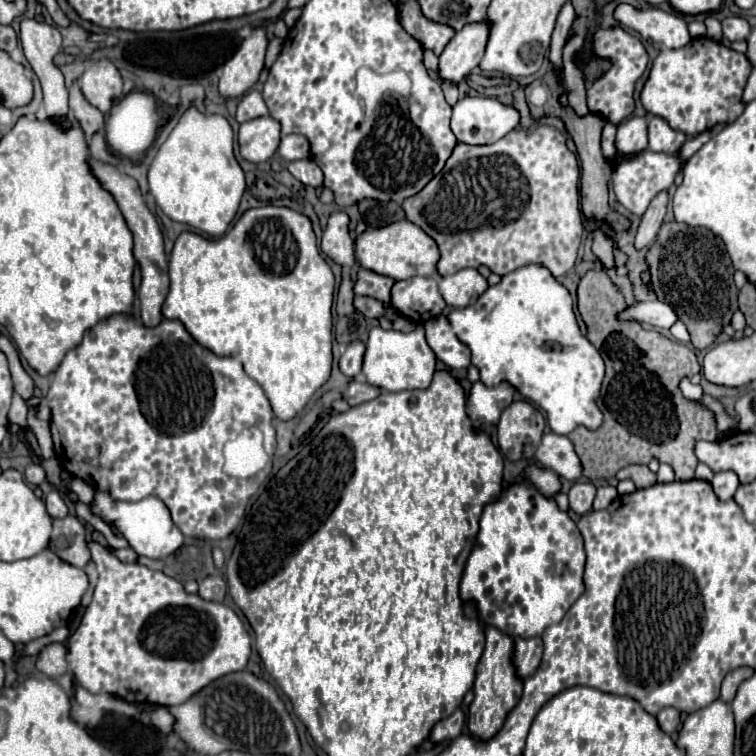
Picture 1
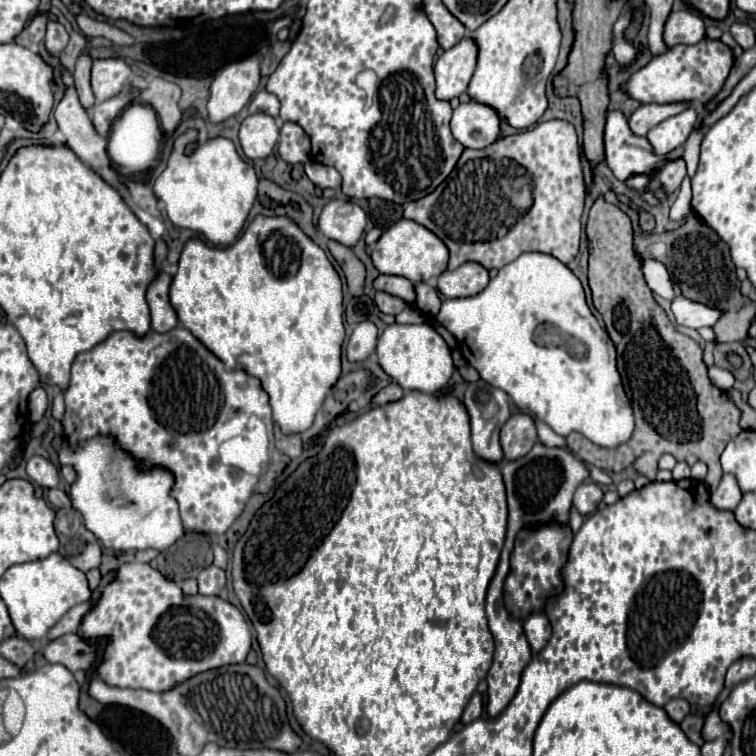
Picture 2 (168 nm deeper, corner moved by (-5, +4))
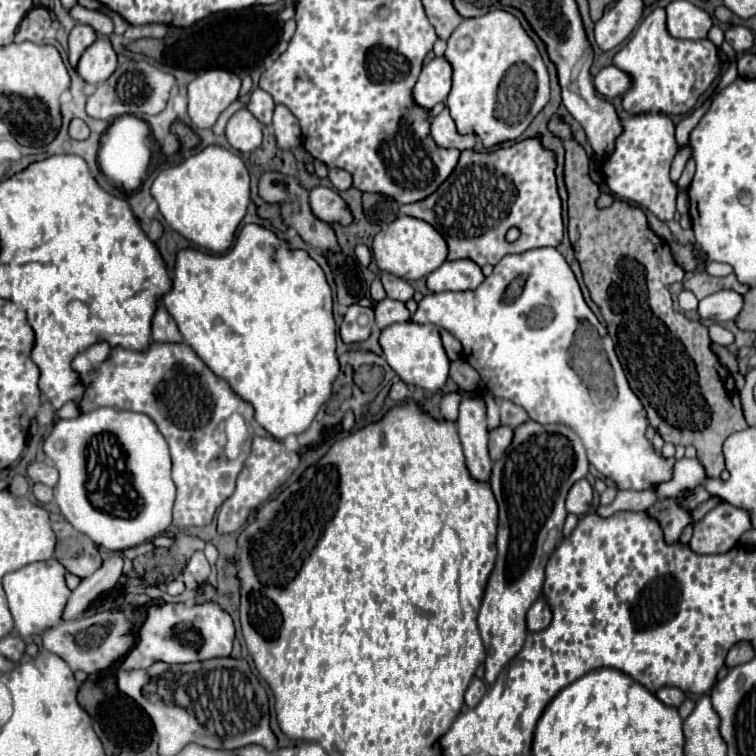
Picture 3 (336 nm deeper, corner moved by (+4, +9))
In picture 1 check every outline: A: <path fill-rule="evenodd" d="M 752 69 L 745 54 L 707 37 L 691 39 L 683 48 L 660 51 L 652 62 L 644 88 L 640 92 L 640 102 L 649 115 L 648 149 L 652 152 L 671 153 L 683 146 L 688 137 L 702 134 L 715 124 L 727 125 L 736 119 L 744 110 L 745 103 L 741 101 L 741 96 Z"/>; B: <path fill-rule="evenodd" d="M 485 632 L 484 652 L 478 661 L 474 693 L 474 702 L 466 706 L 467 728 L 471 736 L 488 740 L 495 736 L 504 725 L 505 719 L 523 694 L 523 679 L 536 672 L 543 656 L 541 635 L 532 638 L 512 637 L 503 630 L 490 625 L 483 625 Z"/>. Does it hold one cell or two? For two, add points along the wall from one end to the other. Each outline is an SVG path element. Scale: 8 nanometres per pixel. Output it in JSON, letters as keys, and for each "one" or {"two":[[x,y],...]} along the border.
{"A":{"two":[[649,115],[653,114],[663,117],[671,127],[680,129],[687,137]]},"B":{"two":[[513,637],[514,651],[512,660],[515,672],[522,679]]}}

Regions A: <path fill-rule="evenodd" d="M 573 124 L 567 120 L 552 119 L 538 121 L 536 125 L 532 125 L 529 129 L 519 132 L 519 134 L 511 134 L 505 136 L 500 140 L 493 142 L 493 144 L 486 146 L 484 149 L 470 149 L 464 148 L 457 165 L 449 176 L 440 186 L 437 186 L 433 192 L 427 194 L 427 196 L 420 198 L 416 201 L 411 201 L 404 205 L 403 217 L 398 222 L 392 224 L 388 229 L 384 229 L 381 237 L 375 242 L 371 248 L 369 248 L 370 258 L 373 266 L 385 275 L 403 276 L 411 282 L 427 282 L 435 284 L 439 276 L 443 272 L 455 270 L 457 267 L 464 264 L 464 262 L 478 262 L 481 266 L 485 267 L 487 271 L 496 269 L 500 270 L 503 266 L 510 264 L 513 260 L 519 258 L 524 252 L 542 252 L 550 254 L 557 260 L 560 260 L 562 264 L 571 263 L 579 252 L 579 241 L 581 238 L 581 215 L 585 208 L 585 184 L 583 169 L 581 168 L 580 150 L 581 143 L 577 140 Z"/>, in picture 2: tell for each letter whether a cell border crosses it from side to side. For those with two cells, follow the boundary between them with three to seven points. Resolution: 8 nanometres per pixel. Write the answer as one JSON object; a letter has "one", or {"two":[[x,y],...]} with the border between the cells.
{"A":{"two":[[403,217],[424,225],[441,240],[449,253],[447,258],[448,268]]}}

